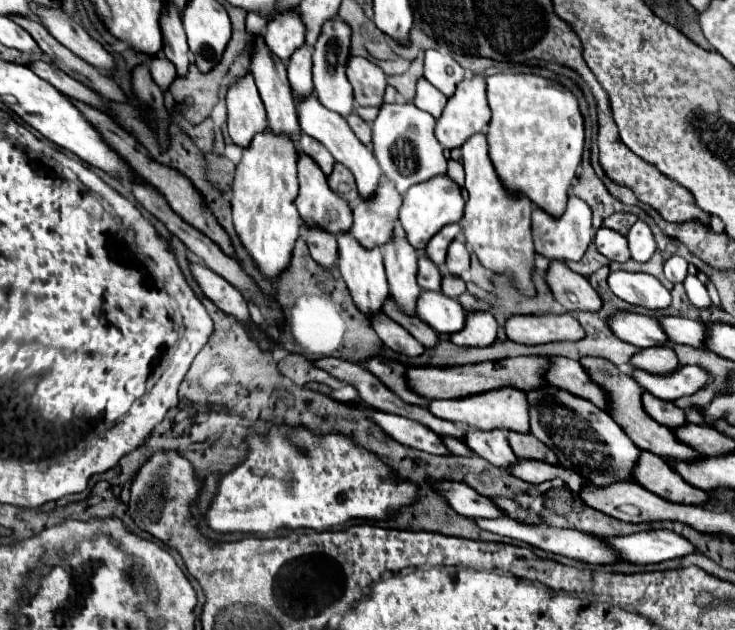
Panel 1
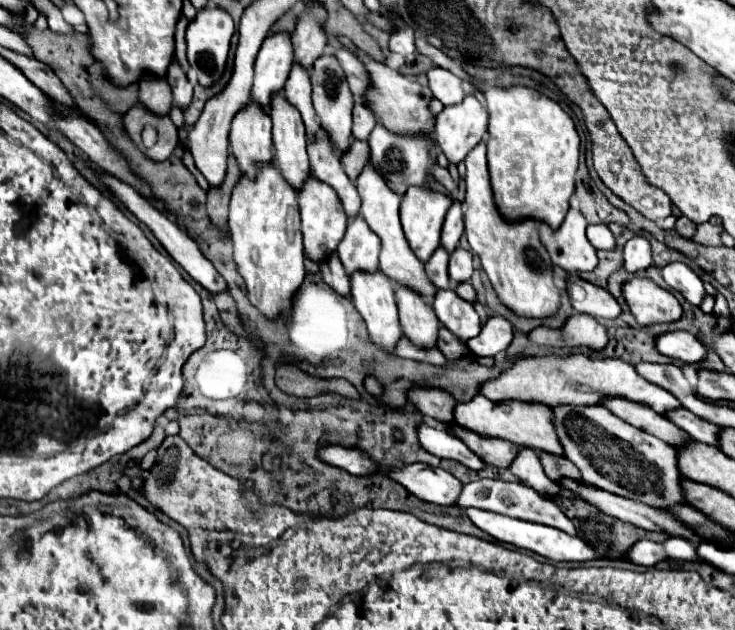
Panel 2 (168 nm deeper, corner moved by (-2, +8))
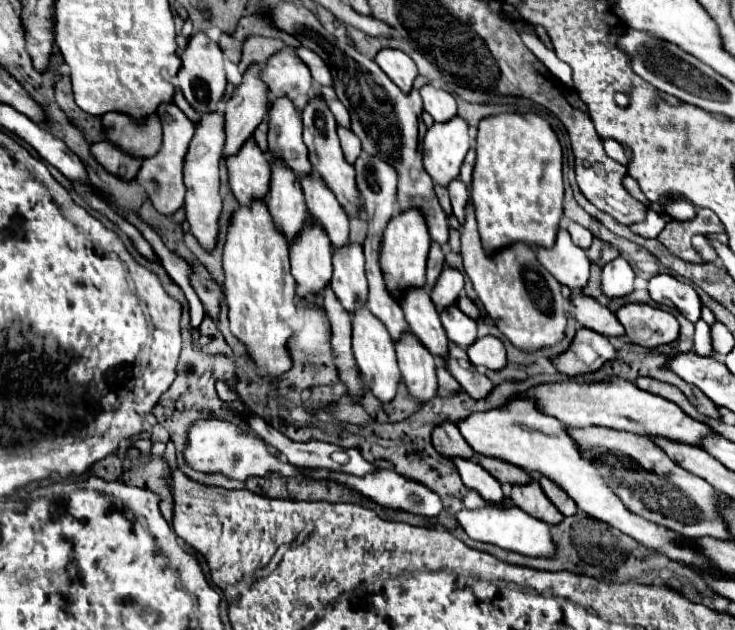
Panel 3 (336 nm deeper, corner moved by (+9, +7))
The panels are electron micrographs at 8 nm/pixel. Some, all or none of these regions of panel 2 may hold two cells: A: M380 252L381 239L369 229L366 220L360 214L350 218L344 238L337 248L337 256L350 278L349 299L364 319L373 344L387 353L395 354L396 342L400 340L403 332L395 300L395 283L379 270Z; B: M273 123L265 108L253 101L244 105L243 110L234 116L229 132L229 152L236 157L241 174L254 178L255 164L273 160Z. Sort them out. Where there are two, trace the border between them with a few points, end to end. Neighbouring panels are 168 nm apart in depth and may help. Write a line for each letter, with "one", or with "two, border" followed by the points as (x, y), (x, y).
A: two, border (378, 270), (354, 271), (350, 276)
B: one

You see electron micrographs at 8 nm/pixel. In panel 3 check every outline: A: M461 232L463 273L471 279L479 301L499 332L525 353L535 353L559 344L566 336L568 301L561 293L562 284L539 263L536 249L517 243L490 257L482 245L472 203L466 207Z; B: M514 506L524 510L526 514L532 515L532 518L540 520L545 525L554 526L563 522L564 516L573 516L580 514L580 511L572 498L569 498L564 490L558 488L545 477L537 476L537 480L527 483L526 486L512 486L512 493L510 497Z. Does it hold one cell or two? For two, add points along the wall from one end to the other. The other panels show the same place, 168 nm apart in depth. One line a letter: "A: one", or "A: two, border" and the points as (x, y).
A: one
B: two, border (537, 479), (544, 495), (563, 516)

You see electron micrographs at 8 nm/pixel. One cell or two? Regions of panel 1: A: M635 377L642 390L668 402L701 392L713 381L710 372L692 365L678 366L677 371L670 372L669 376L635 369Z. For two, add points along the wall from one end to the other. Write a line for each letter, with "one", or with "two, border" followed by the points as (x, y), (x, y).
A: one

